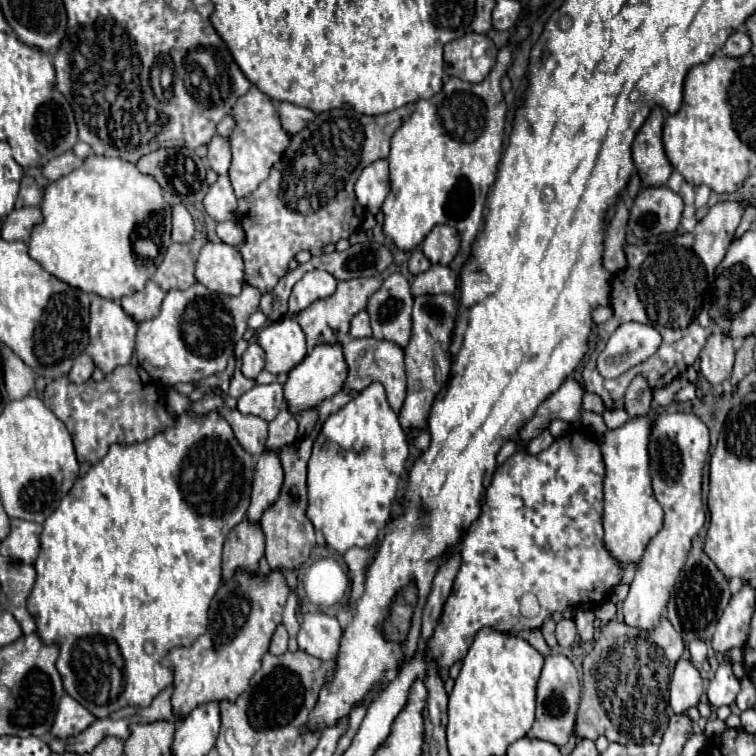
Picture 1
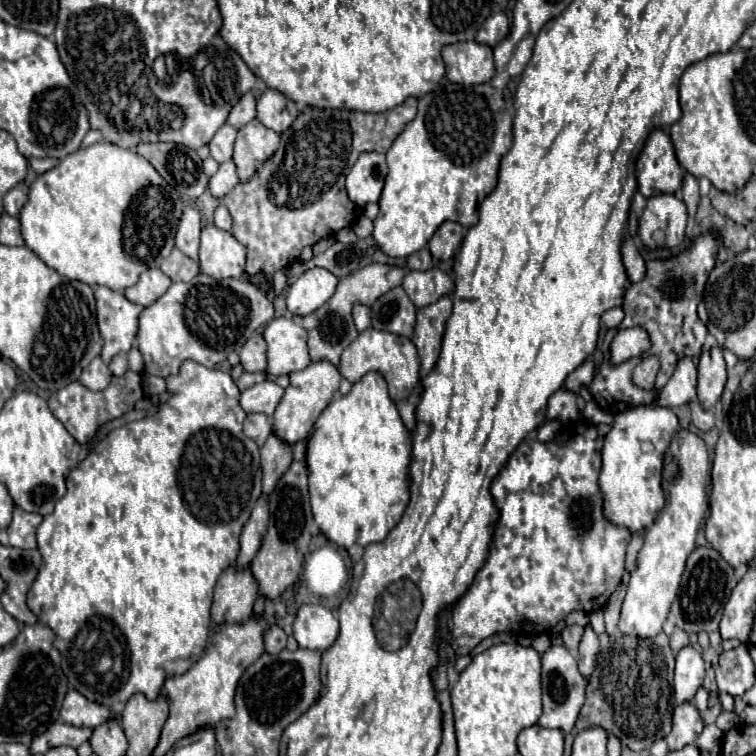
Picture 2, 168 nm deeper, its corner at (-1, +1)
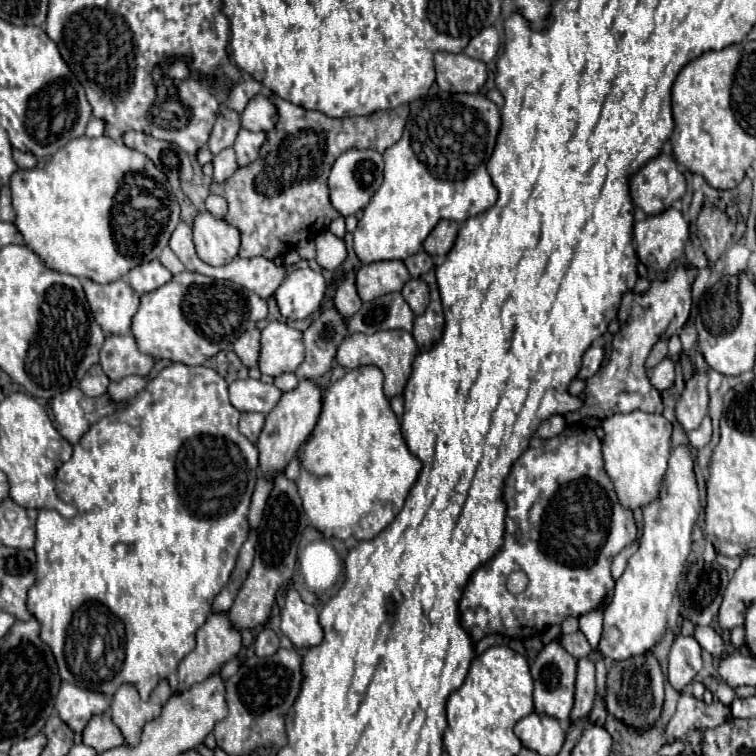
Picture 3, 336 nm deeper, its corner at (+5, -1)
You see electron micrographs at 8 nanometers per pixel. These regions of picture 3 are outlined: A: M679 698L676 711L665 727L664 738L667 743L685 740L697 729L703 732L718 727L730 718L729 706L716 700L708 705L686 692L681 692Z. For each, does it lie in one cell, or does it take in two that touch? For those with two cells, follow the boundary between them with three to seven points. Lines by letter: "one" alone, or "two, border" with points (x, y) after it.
A: one

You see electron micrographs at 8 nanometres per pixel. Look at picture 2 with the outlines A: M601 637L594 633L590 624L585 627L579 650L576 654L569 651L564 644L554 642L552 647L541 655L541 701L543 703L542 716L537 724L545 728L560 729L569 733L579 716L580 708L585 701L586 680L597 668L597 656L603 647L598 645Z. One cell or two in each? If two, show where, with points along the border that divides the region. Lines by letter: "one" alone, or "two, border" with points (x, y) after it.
A: two, border (575, 654), (578, 671), (585, 680)

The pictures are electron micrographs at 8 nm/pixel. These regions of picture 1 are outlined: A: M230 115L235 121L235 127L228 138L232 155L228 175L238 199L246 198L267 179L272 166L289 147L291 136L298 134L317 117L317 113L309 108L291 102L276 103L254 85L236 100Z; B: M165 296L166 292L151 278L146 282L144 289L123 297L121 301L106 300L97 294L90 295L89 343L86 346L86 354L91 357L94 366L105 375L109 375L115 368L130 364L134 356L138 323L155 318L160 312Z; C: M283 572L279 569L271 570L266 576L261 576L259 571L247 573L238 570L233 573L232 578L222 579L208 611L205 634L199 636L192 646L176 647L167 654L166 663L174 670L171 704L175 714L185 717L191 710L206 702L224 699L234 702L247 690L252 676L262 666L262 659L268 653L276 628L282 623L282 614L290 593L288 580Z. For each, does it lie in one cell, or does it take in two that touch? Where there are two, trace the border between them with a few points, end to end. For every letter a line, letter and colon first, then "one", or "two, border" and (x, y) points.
A: two, border (277, 103), (276, 111), (280, 124), (290, 136)
B: two, border (120, 301), (120, 307), (137, 323)
C: one

